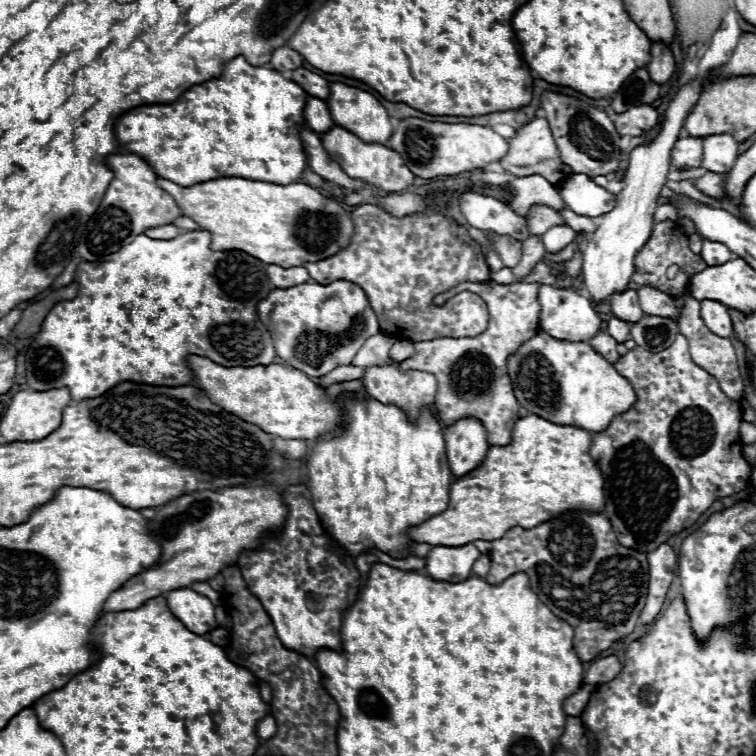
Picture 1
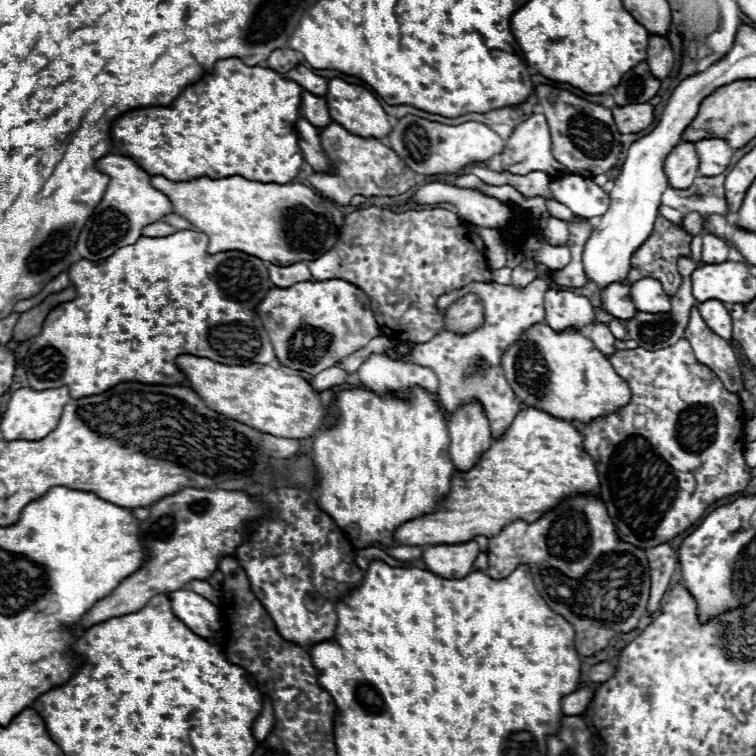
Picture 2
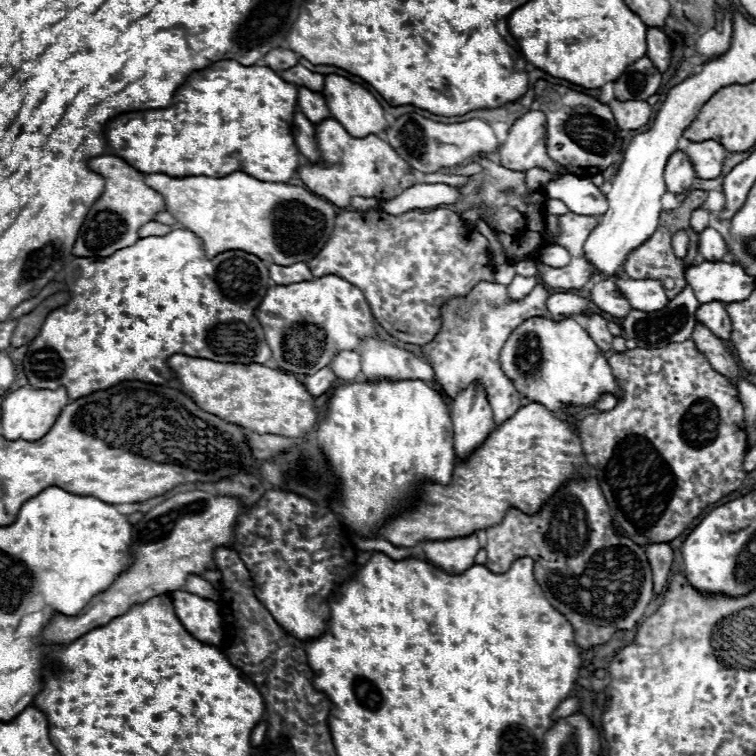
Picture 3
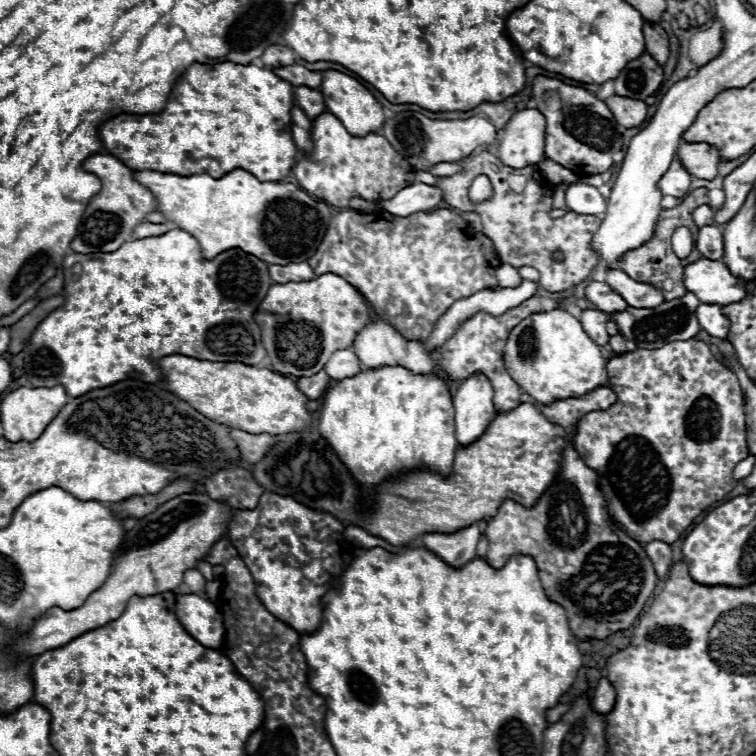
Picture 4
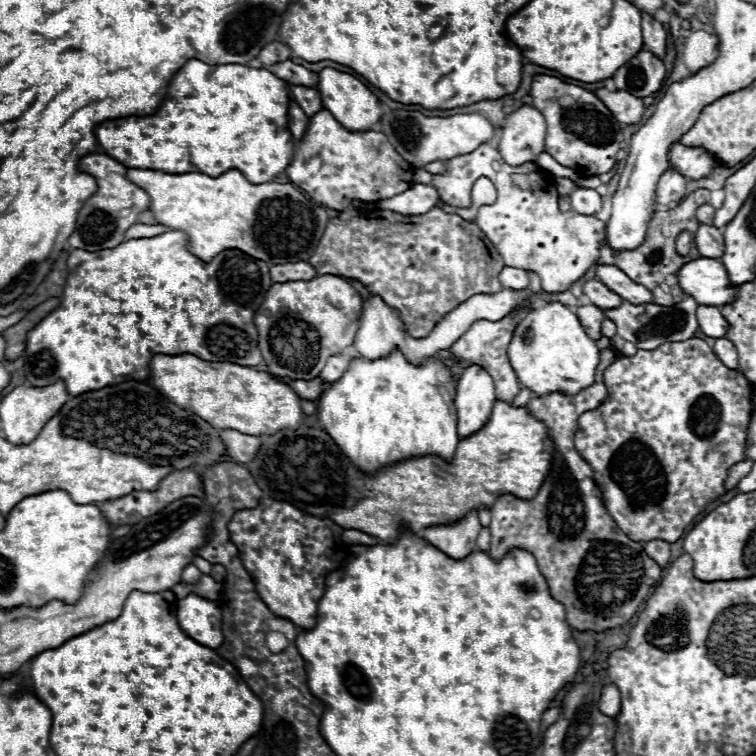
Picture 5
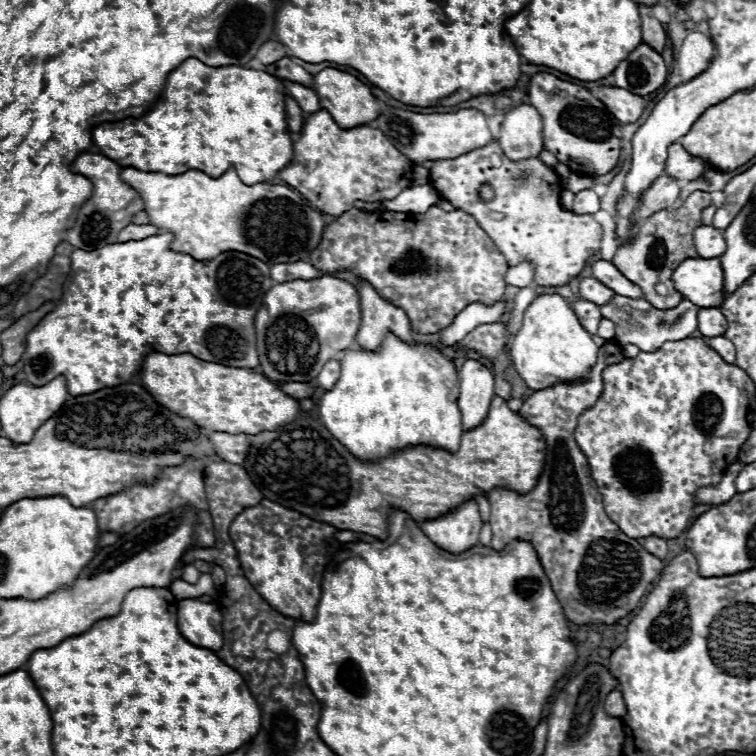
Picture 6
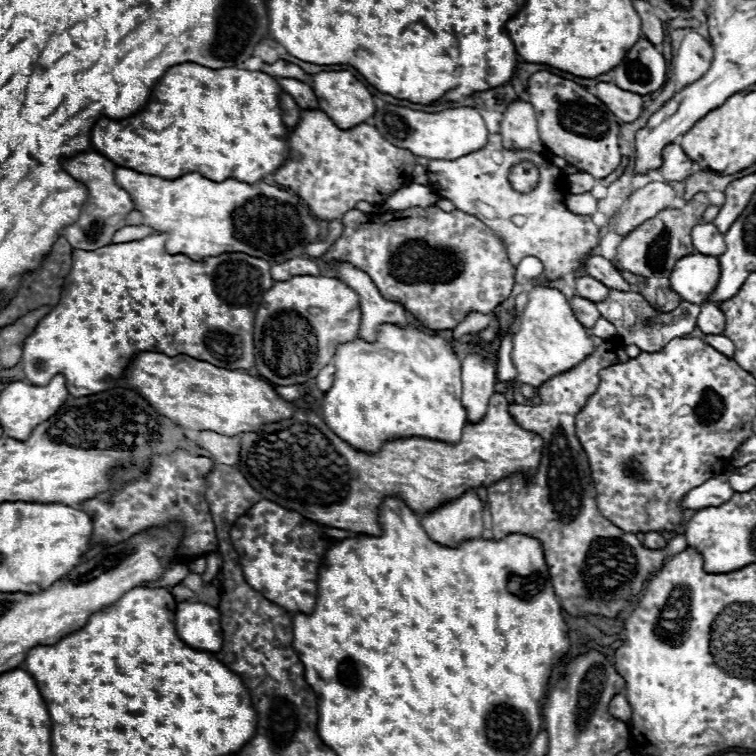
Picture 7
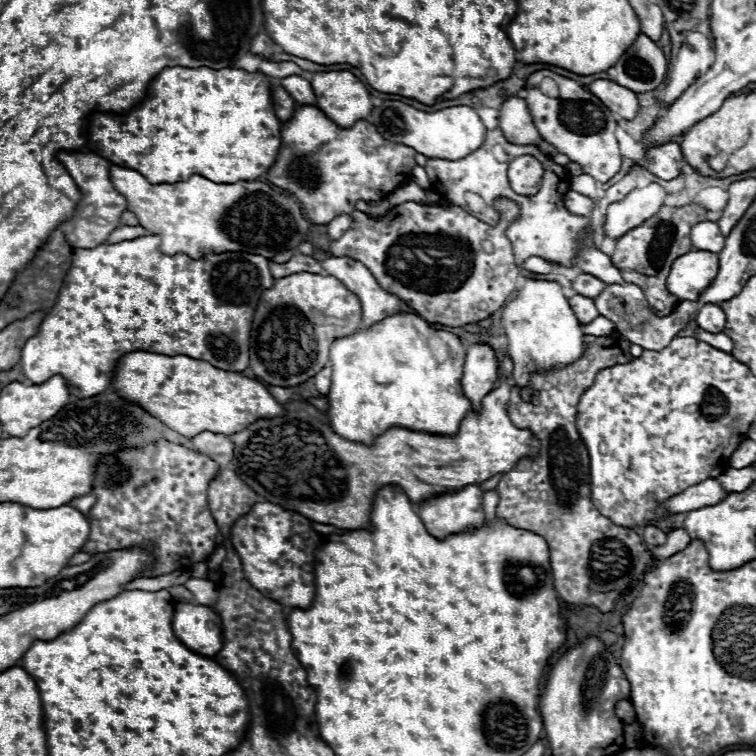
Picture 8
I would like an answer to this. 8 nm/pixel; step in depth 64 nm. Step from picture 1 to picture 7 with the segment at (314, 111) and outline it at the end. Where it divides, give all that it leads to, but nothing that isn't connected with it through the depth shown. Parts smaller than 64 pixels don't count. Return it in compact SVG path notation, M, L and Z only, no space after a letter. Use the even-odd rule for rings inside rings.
M278 78L278 84L282 86L284 92L288 92L296 100L296 104L302 110L316 110L318 108L318 98L316 98L310 84L300 82L296 78Z

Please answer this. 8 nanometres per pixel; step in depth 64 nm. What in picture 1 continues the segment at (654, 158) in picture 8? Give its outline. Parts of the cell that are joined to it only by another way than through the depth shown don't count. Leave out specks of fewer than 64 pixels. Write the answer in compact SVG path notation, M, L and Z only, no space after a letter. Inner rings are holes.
M706 136L702 142L702 168L716 174L728 172L736 162L736 150L738 142L732 136Z

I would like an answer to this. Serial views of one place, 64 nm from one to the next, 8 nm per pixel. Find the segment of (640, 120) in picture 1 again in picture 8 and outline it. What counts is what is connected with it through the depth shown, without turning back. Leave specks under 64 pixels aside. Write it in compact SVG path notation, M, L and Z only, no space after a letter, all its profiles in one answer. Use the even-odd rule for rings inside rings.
M594 80L584 86L588 92L598 96L612 112L620 114L626 120L632 120L638 114L638 96L636 92L612 82L612 80Z

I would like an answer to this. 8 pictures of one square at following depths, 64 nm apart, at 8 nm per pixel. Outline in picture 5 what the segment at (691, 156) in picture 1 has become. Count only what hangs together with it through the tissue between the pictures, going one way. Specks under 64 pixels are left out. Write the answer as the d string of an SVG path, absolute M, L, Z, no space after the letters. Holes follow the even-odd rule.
M668 170L660 176L658 184L656 184L656 206L668 204L672 200L682 200L686 194L686 178L680 176L674 170Z

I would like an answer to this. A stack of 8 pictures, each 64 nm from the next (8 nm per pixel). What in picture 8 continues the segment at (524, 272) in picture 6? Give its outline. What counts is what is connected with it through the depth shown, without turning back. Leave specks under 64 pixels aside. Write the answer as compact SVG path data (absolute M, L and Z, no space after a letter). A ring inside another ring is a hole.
M532 256L532 258L526 260L522 266L524 266L528 272L536 272L536 274L548 274L548 272L552 272L554 268L558 268L554 262L548 262L548 260L540 258L540 256Z

